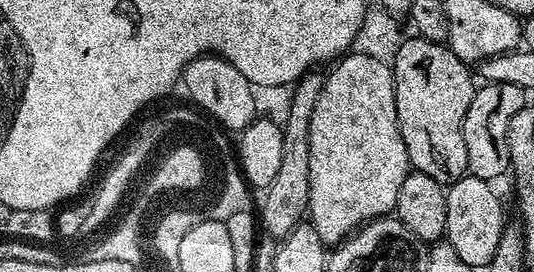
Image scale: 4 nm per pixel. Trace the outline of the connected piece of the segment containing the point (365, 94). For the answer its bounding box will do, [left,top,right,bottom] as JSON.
[307,53,411,245]

